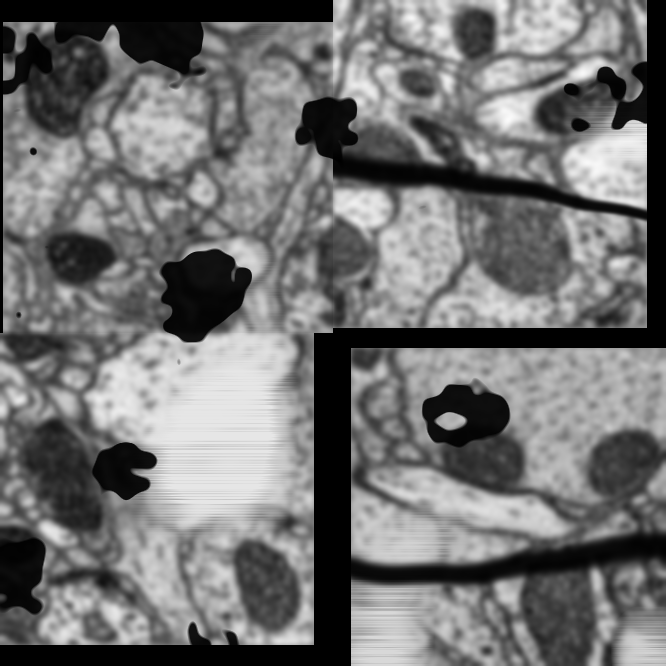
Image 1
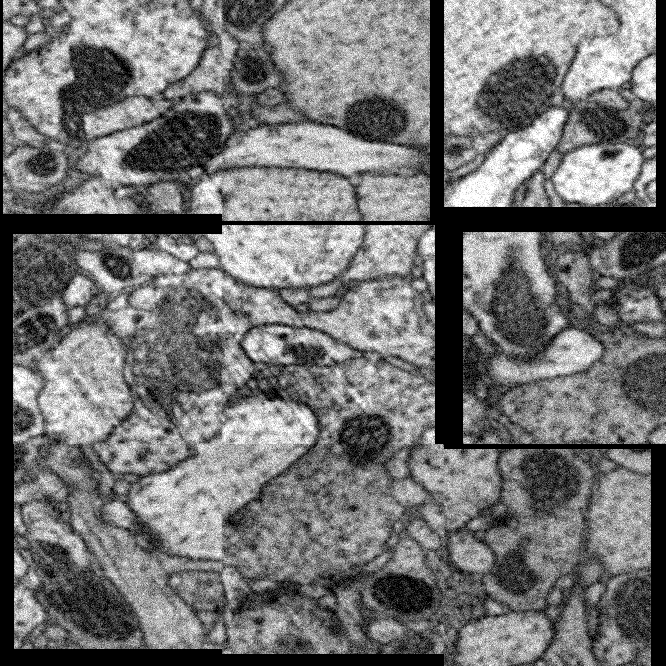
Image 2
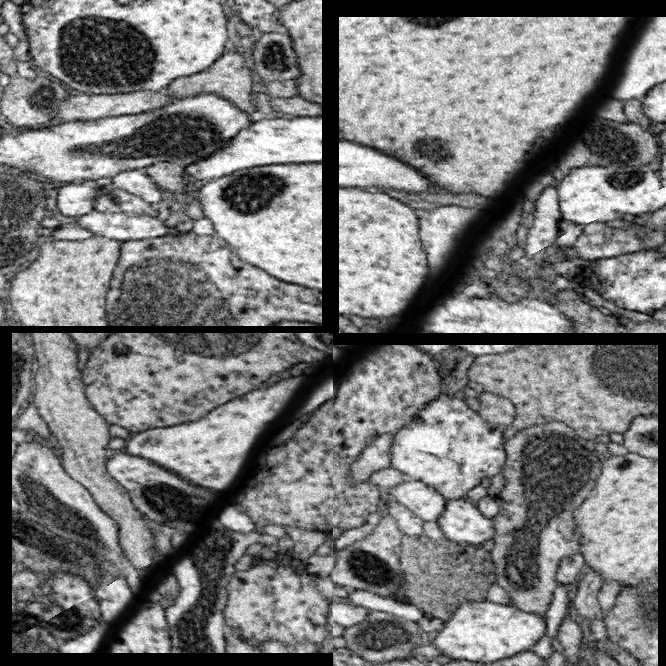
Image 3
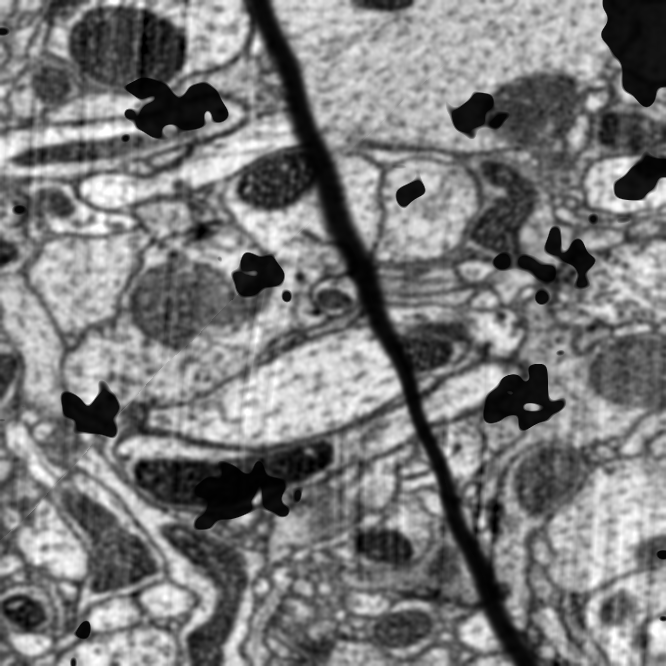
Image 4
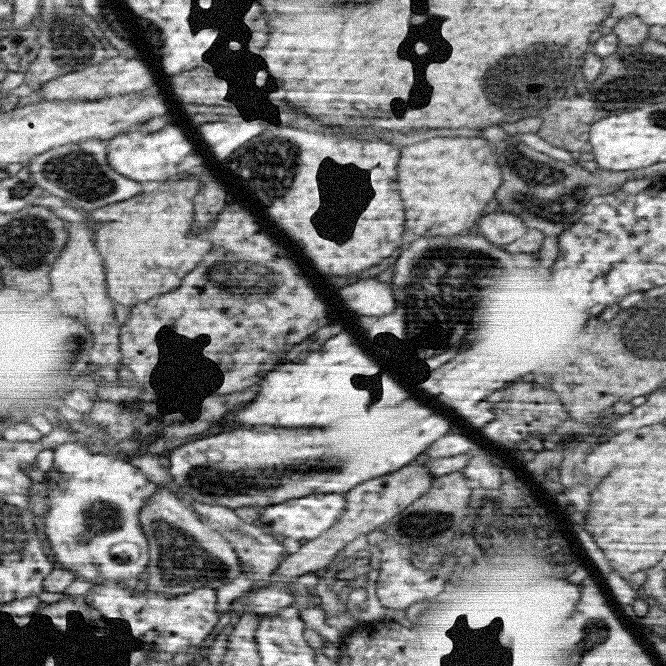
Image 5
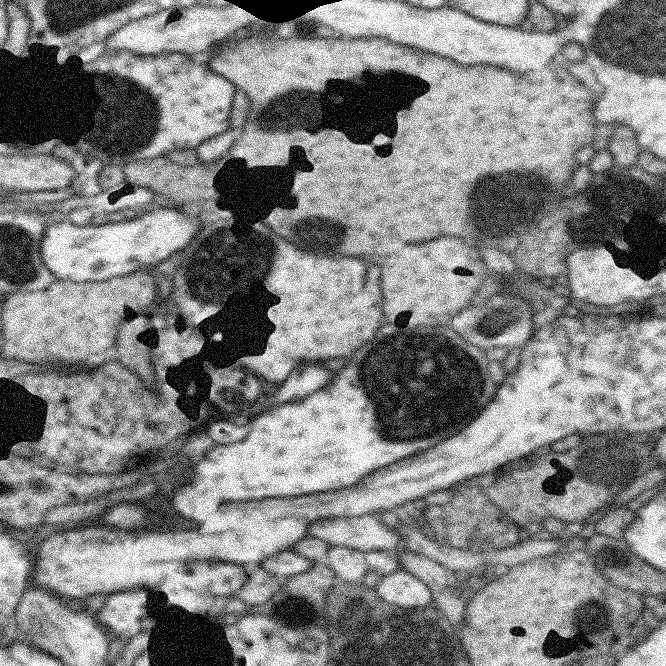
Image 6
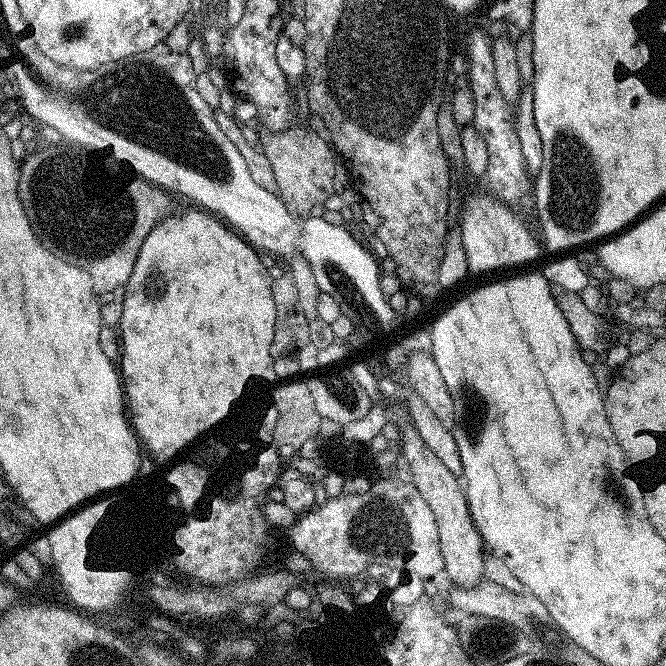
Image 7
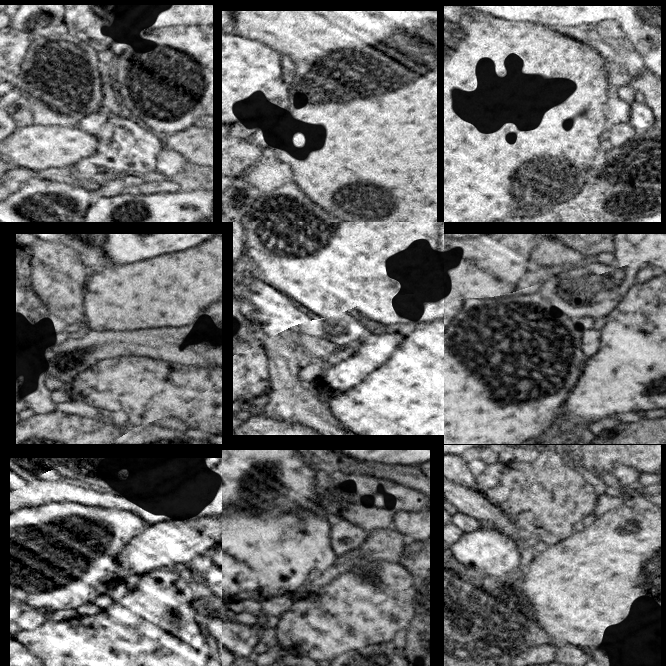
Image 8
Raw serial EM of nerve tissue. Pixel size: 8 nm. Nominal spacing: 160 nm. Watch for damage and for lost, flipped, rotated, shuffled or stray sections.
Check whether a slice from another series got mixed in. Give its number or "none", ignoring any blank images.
7

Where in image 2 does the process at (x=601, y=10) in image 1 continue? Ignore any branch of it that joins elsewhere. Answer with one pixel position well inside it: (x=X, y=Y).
(x=215, y=74)

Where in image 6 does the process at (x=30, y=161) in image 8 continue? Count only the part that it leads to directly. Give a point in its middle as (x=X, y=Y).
(x=25, y=174)

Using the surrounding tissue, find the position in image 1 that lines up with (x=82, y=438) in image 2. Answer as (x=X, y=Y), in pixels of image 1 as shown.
(x=403, y=283)

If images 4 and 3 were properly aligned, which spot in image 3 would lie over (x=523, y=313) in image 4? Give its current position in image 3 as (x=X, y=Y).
(x=528, y=304)

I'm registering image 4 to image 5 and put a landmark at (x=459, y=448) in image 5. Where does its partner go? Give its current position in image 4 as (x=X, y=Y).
(x=401, y=471)

